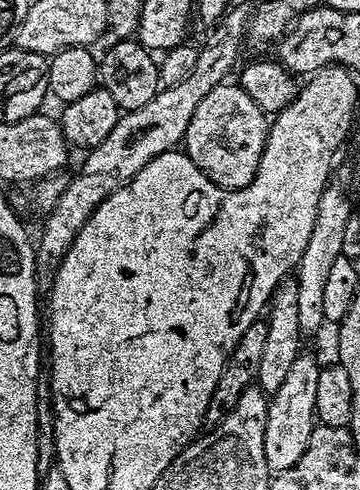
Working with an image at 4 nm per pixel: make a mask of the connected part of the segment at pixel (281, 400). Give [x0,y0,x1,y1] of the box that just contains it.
[263,353,322,473]

